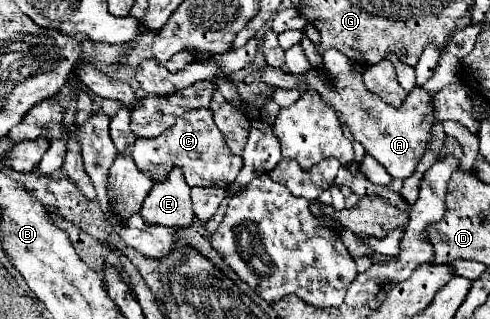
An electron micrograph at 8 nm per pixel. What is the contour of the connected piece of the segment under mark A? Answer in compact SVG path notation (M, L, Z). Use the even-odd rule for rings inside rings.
M330 49L324 53L322 67L312 67L304 75L284 73L282 69L268 65L264 67L262 79L270 87L296 89L298 85L308 85L308 89L318 91L324 103L328 103L328 107L336 111L338 119L350 129L352 137L360 141L366 153L370 153L378 163L382 163L394 179L406 179L408 175L412 175L412 171L416 169L416 163L420 161L420 155L424 155L432 139L432 127L436 123L434 95L430 95L422 87L414 87L406 95L400 107L386 105L378 95L372 95L372 91L364 87L362 73L356 71L354 63L348 61L346 55L340 55L340 51L336 49Z

